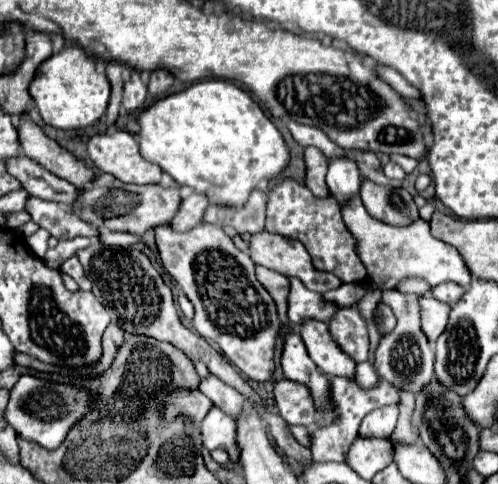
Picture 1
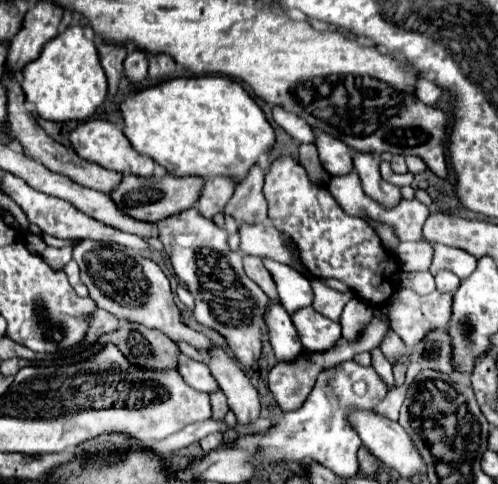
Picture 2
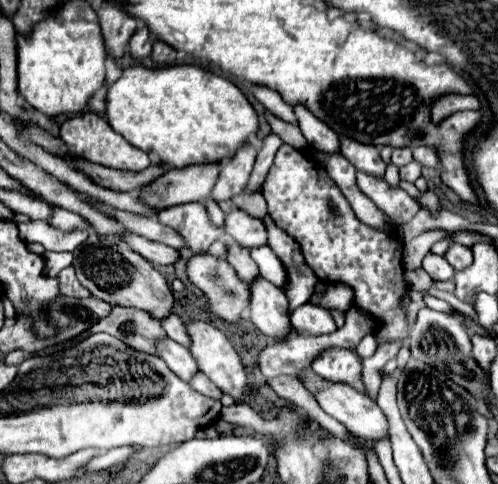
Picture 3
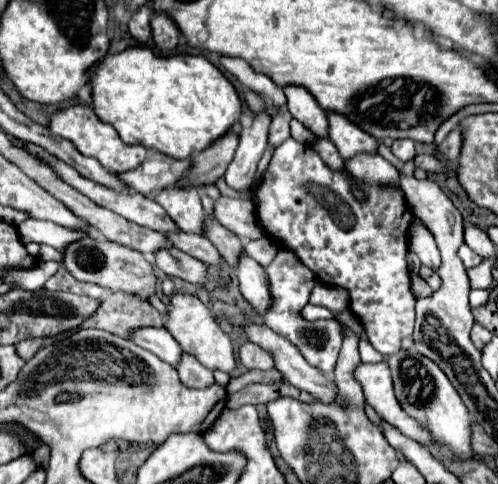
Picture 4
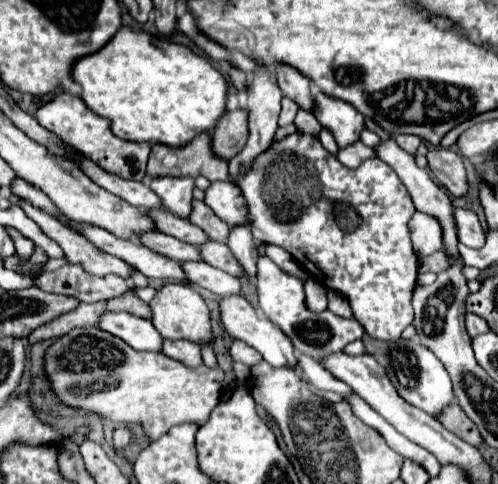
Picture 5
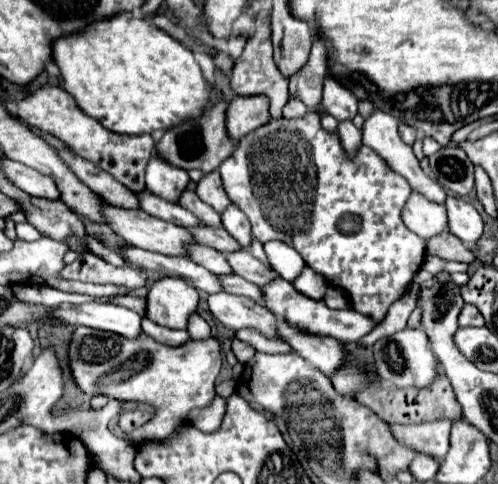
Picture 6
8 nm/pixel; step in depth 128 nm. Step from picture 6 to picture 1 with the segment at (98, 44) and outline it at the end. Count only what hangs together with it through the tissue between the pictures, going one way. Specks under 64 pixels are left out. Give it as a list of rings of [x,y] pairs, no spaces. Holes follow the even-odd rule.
[[[202,80],[192,86],[156,100],[152,106],[138,114],[138,144],[140,154],[158,164],[168,172],[176,184],[190,186],[196,192],[208,194],[216,204],[240,206],[248,200],[252,188],[258,186],[262,178],[274,178],[282,172],[290,160],[290,152],[284,144],[278,128],[268,120],[262,108],[250,98],[250,94],[228,80]]]

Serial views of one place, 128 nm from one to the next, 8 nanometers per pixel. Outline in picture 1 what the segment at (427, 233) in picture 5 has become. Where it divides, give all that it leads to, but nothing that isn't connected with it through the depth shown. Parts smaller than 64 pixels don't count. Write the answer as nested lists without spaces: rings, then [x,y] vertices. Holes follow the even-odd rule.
[[[442,282],[442,284],[432,288],[432,294],[438,300],[444,300],[446,304],[454,304],[464,294],[464,288],[460,284],[456,284],[456,282]]]

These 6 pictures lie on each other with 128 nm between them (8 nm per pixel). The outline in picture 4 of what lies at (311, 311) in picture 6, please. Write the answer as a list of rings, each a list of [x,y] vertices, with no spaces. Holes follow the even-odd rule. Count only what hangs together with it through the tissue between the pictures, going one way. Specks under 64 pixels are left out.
[[[284,248],[278,250],[276,258],[266,266],[268,274],[268,288],[270,288],[270,308],[264,314],[264,324],[272,328],[276,334],[290,340],[306,358],[308,364],[322,372],[332,372],[336,366],[336,358],[340,352],[340,344],[344,340],[344,328],[338,320],[314,320],[308,322],[300,316],[300,310],[309,302],[310,294],[316,284],[316,276],[312,270],[304,268],[296,256],[290,252],[284,252]]]

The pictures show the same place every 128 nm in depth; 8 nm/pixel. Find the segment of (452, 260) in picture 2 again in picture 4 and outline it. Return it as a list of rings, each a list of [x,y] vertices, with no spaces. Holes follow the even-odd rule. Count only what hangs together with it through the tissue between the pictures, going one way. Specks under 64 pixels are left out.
[[[462,244],[460,246],[460,250],[458,250],[458,256],[462,258],[462,262],[464,262],[464,266],[466,268],[472,268],[472,266],[478,266],[480,262],[482,262],[482,258],[478,256],[478,254],[474,254],[466,244]]]

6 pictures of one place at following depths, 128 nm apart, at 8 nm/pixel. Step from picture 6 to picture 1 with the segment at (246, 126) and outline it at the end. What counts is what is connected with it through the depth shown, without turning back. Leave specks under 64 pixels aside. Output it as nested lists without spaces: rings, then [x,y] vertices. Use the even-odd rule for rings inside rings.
[[[100,174],[94,180],[92,190],[82,190],[84,200],[80,200],[80,214],[96,228],[104,232],[130,232],[142,236],[146,230],[156,228],[158,224],[170,222],[180,208],[180,190],[178,186],[162,188],[160,184],[124,184],[112,174]]]

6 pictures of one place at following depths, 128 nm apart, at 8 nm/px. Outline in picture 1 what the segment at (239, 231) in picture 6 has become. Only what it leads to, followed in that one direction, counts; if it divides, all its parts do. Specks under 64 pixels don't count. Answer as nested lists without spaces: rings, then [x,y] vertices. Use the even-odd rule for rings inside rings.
[[[288,332],[284,336],[280,364],[282,364],[284,376],[288,376],[290,380],[302,380],[302,384],[306,382],[312,388],[314,406],[316,408],[324,406],[324,412],[328,412],[328,390],[326,390],[328,378],[316,368],[316,364],[312,364],[300,334]]]

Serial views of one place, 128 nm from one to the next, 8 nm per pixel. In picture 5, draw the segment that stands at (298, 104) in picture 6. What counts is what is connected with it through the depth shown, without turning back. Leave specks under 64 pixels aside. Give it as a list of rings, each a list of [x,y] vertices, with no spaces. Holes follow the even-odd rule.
[[[300,108],[300,110],[298,110],[298,114],[296,114],[296,120],[294,120],[294,122],[300,126],[300,132],[318,134],[318,132],[320,132],[320,124],[316,124],[314,120],[316,120],[316,118],[314,118],[314,116],[310,116],[310,112],[308,112],[308,110]]]

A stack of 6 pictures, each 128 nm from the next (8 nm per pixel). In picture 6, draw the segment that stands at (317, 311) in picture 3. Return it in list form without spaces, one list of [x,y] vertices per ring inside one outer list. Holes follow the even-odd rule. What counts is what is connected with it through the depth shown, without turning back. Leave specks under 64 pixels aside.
[[[304,266],[304,270],[300,272],[300,276],[292,282],[292,286],[302,292],[304,296],[308,298],[314,298],[314,300],[322,300],[324,294],[326,294],[326,280],[324,276],[320,276],[318,272],[314,272],[310,266]]]

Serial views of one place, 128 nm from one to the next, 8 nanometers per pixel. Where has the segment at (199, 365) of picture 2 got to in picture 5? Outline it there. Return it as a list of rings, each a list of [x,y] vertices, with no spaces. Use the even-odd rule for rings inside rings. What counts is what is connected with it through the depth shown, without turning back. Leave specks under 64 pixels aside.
[[[104,312],[98,320],[98,328],[122,338],[136,350],[160,352],[162,336],[146,318],[138,318],[128,312]]]

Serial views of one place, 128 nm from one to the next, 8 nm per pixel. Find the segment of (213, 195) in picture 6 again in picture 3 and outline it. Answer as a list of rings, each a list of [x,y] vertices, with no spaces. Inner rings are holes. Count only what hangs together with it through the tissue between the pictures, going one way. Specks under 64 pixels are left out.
[[[234,208],[226,214],[224,228],[226,228],[226,234],[230,234],[238,244],[246,248],[266,244],[266,228],[262,220],[246,214],[240,208]]]

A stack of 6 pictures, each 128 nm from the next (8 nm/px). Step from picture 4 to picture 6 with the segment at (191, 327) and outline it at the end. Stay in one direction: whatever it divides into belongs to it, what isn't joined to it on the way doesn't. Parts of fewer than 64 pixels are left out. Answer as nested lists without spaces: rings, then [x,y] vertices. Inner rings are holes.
[[[160,278],[150,288],[146,314],[160,326],[186,328],[188,316],[196,312],[198,292],[180,278]]]

